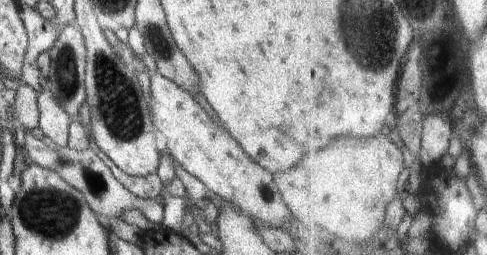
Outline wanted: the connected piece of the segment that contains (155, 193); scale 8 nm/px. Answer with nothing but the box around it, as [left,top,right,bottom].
[105,159,163,199]

